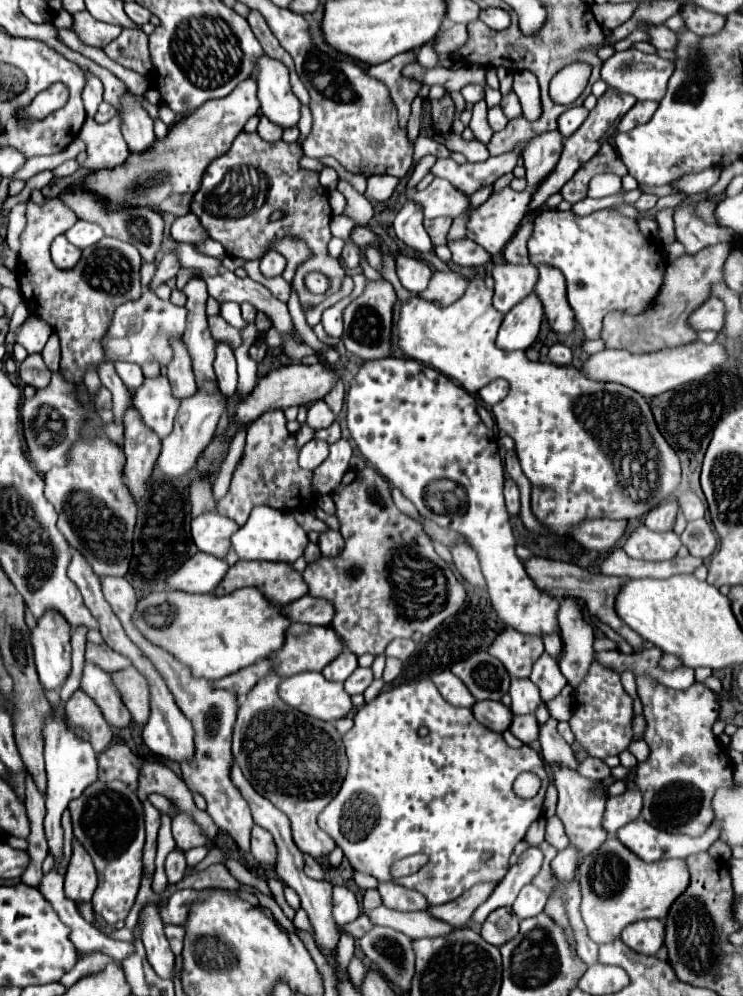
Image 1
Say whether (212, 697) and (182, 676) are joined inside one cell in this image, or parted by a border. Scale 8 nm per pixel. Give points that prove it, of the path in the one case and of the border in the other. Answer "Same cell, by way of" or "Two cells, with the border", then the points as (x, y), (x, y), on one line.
Same cell, by way of (194, 688)

